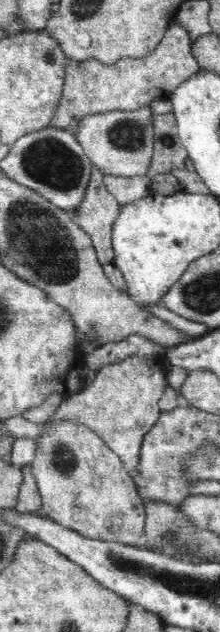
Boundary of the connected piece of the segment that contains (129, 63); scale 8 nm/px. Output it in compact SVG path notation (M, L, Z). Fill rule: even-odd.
M171 20L163 40L159 46L143 58L123 58L115 64L103 64L100 60L75 60L68 59L65 64L65 84L63 84L63 96L59 100L59 108L55 108L55 116L51 118L49 126L69 131L75 135L78 122L85 115L94 115L115 110L135 110L150 106L154 98L167 98L184 80L191 78L200 68L197 59L191 52L191 39L189 33L176 20Z

